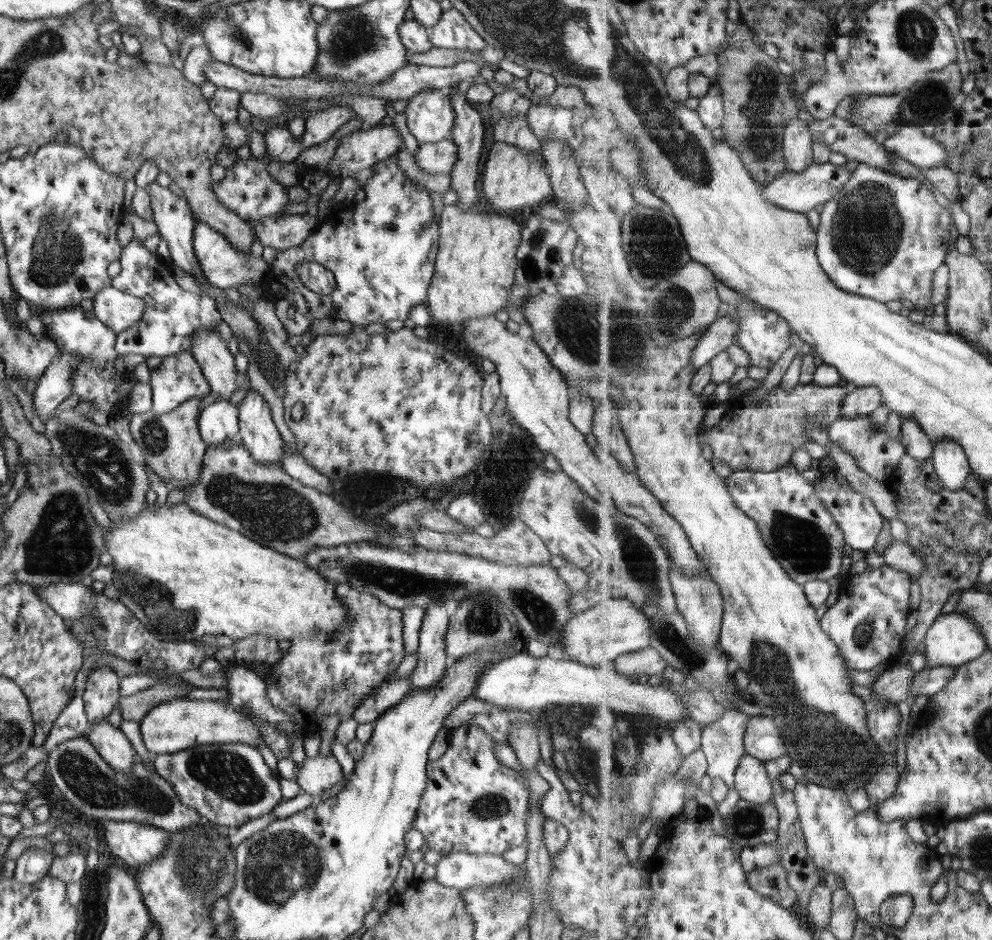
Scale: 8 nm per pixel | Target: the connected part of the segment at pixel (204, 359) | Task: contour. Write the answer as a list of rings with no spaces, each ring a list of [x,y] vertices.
[[[198,329],[193,334],[190,353],[200,365],[210,385],[210,392],[219,394],[221,400],[229,400],[236,390],[236,366],[227,343],[212,330]]]

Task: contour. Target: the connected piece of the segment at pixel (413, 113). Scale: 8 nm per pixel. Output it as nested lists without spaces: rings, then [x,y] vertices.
[[[449,87],[422,89],[410,98],[405,109],[406,124],[420,144],[452,138],[456,116],[450,94]]]

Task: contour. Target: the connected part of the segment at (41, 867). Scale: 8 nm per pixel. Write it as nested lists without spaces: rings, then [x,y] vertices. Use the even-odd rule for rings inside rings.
[[[29,847],[16,860],[14,879],[24,886],[37,883],[49,874],[54,859],[54,855],[50,851]]]

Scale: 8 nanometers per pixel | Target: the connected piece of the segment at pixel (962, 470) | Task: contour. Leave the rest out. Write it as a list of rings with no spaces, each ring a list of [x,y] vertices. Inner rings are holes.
[[[952,437],[938,441],[935,446],[936,454],[933,459],[944,483],[954,490],[969,487],[975,471],[966,447]]]

